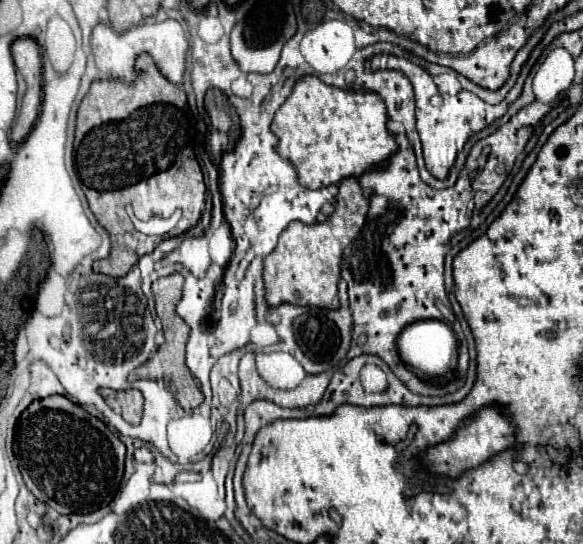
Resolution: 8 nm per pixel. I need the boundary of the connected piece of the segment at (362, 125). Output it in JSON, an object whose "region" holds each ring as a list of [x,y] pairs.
{"region":[[[307,75],[297,81],[291,97],[275,113],[273,133],[279,137],[279,153],[295,165],[299,181],[305,187],[323,189],[341,179],[363,175],[367,167],[397,151],[385,123],[387,111],[379,95],[329,87],[319,77]]]}

